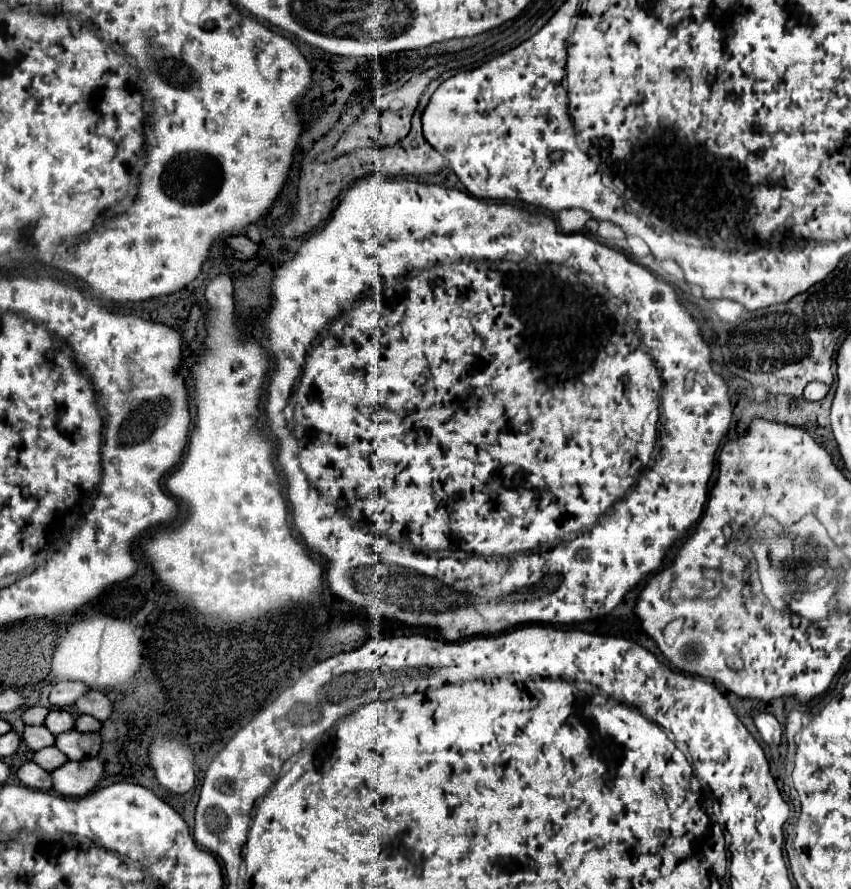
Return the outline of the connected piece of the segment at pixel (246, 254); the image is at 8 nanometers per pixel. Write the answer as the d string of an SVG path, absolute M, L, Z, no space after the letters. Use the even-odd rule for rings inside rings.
M233 236L233 238L229 238L229 246L231 246L233 254L239 260L251 260L259 252L259 244L255 244L247 236Z

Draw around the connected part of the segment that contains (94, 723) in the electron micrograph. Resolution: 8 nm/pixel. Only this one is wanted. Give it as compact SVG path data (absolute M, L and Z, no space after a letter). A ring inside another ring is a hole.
M81 714L81 716L77 716L75 730L79 730L79 732L99 732L101 730L101 722L97 718Z

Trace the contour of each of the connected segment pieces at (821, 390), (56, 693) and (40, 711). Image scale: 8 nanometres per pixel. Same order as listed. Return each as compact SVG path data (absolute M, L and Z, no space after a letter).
M809 382L809 384L805 386L803 396L805 396L807 400L811 400L811 402L817 402L817 400L823 400L823 398L825 398L827 390L829 390L829 386L823 384L823 382Z
M57 682L51 688L49 702L53 706L67 708L67 706L73 706L83 694L87 694L87 690L89 690L89 686L83 686L83 682Z
M43 706L27 708L27 710L23 712L23 722L29 724L29 726L43 726L47 714L49 714L49 708L43 708Z

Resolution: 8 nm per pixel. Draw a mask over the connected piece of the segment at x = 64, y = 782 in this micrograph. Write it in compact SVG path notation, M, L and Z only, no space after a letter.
M85 758L79 762L65 762L61 768L51 772L53 790L61 796L79 798L89 792L101 782L105 774L105 766L99 758Z

